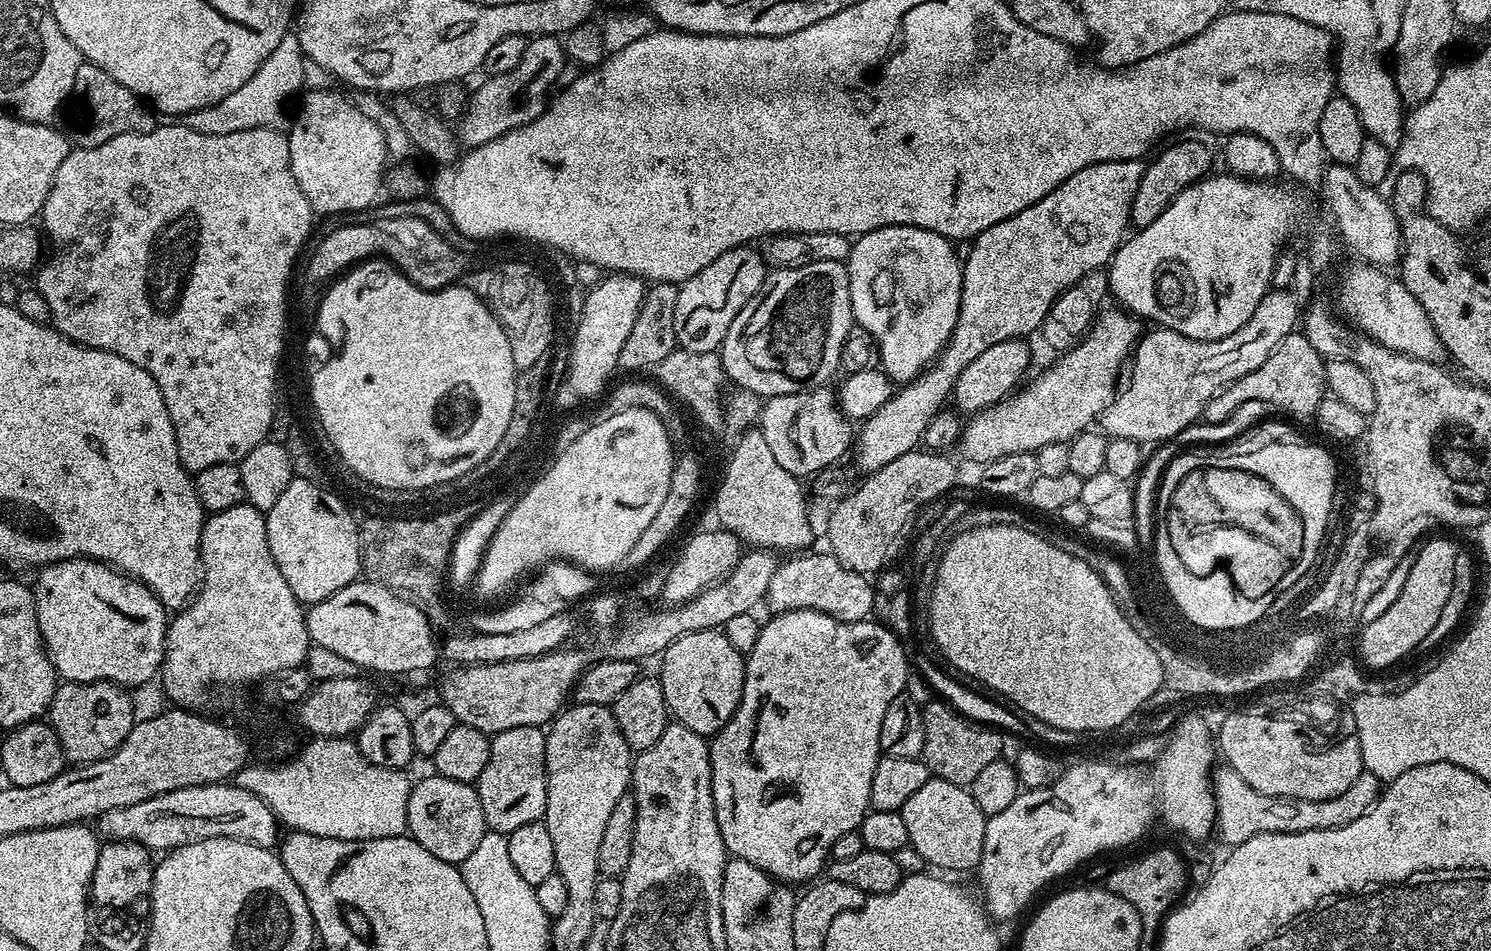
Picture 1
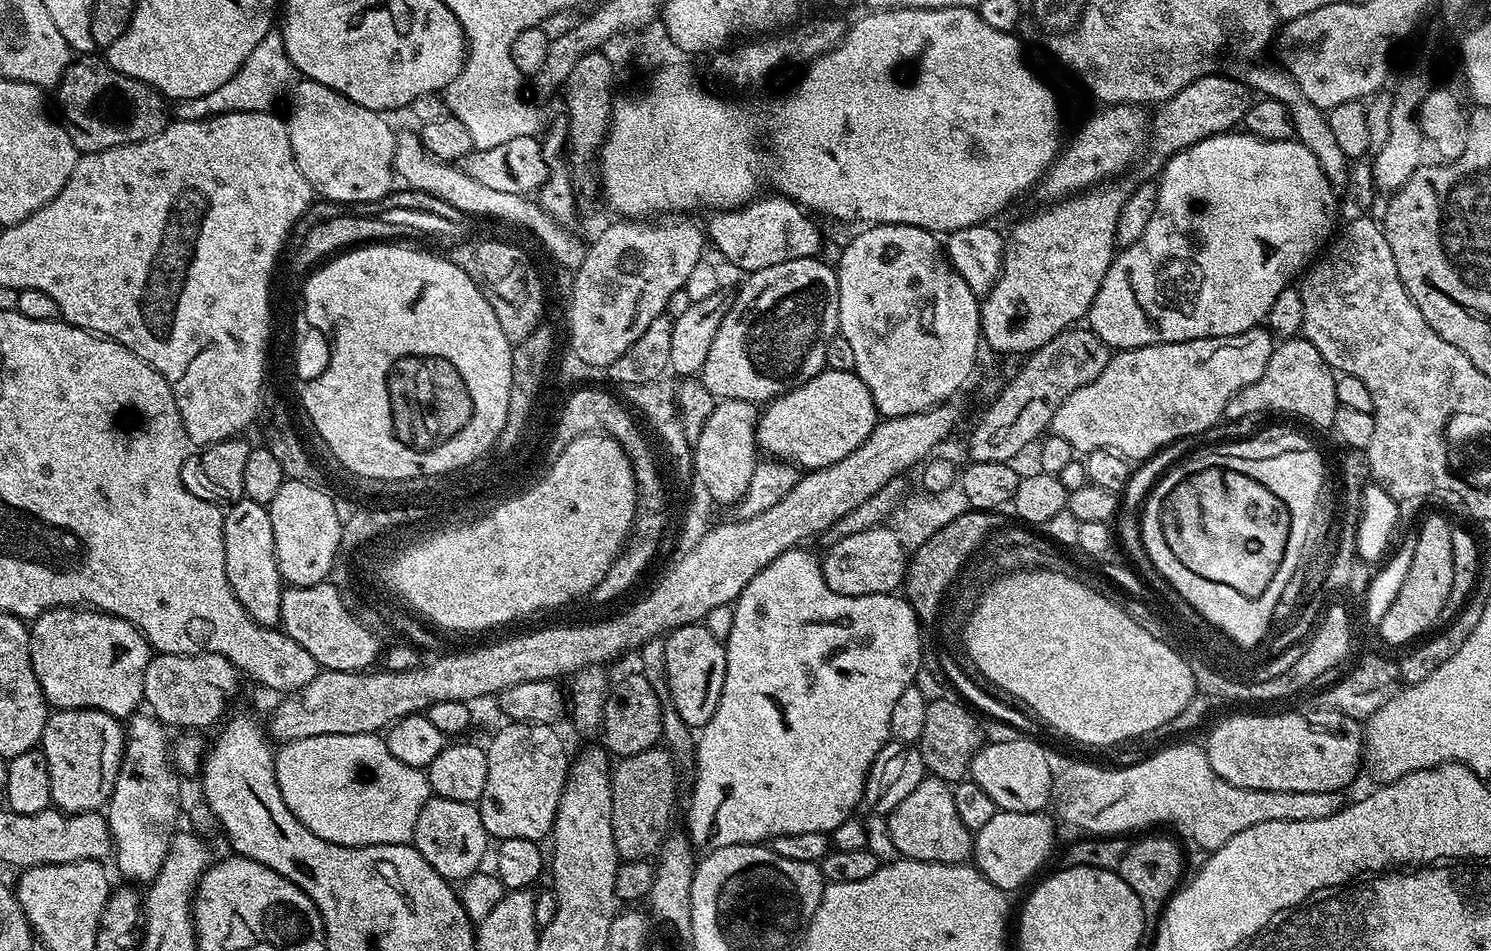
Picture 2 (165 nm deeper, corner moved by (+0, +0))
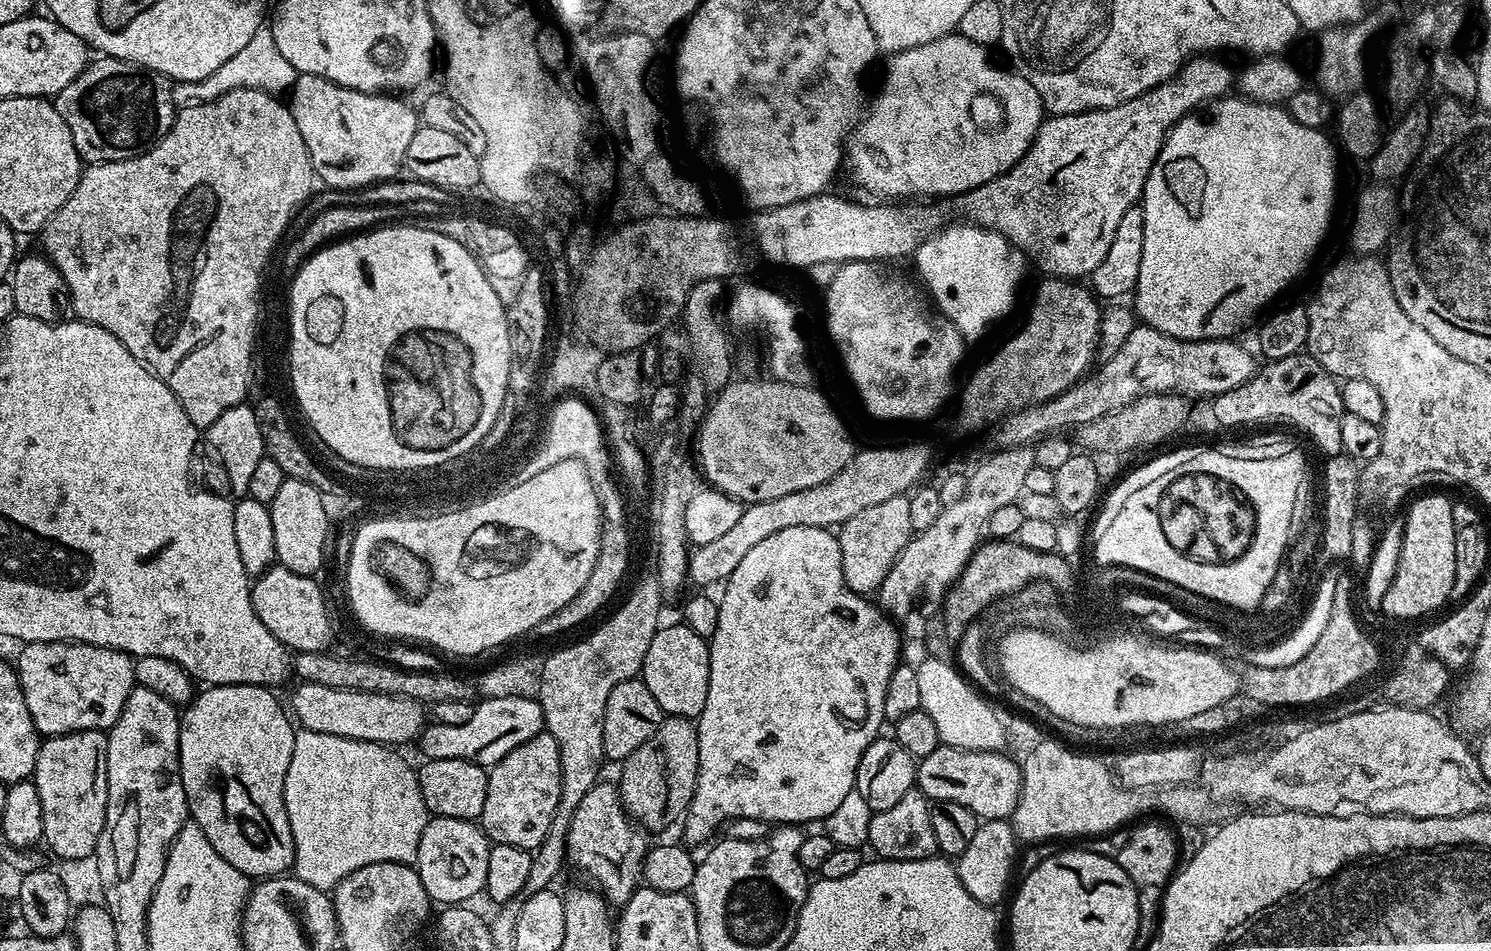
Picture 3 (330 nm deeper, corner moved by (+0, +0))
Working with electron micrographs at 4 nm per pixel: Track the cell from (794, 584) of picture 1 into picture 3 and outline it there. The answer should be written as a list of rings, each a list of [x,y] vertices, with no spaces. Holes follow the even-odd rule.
[[[907,495],[886,498],[886,502],[869,506],[867,510],[862,510],[862,514],[854,514],[850,522],[839,525],[838,539],[842,550],[844,577],[850,590],[861,594],[879,593],[884,579],[913,538],[910,504],[911,499]]]

